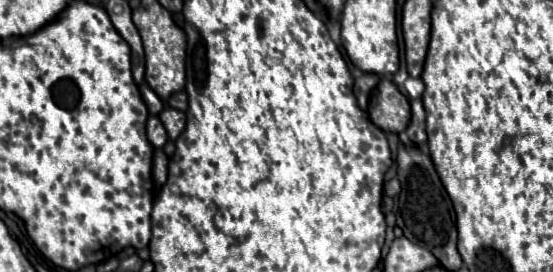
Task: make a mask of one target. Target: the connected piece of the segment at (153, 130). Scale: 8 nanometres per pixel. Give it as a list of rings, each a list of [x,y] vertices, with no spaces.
[[[151,115],[147,121],[147,137],[149,137],[149,143],[157,149],[161,149],[167,141],[167,131],[163,129],[163,123],[155,115]]]

